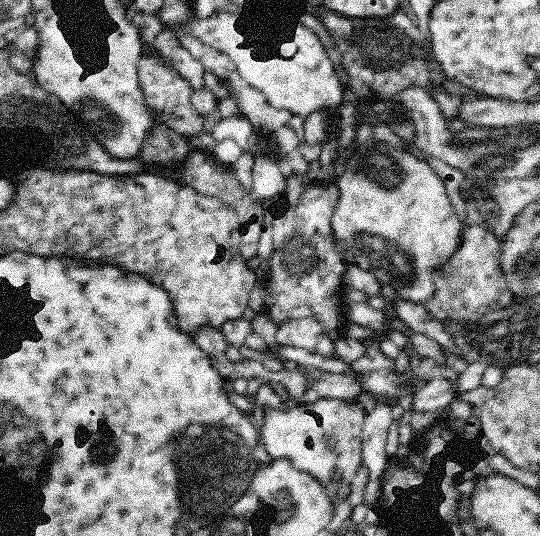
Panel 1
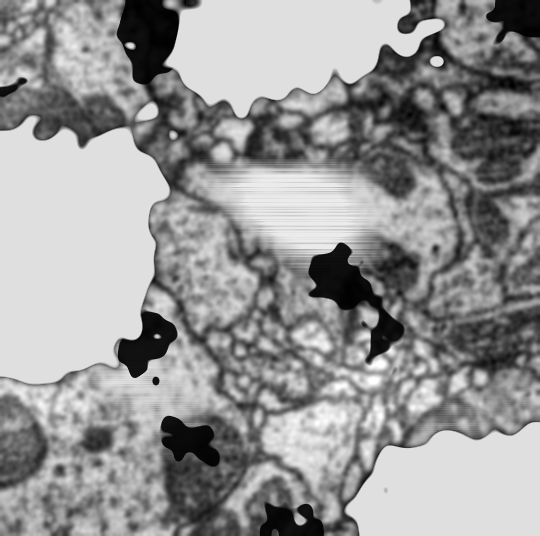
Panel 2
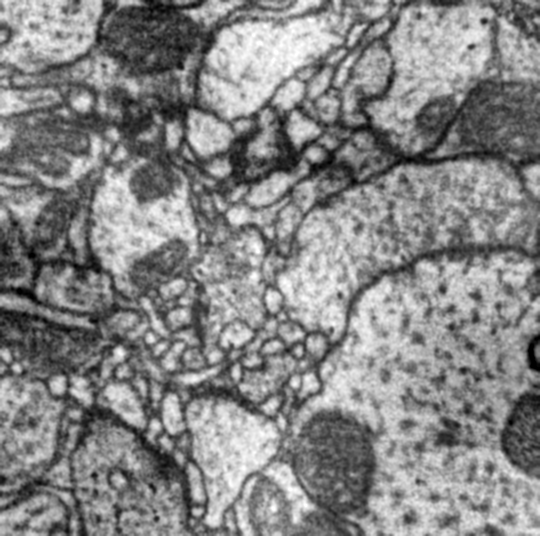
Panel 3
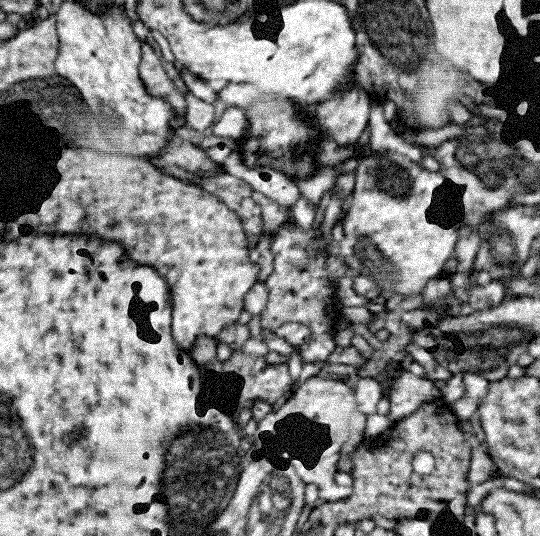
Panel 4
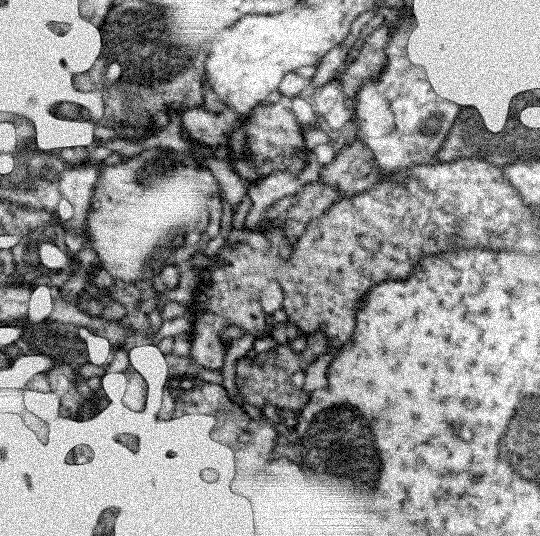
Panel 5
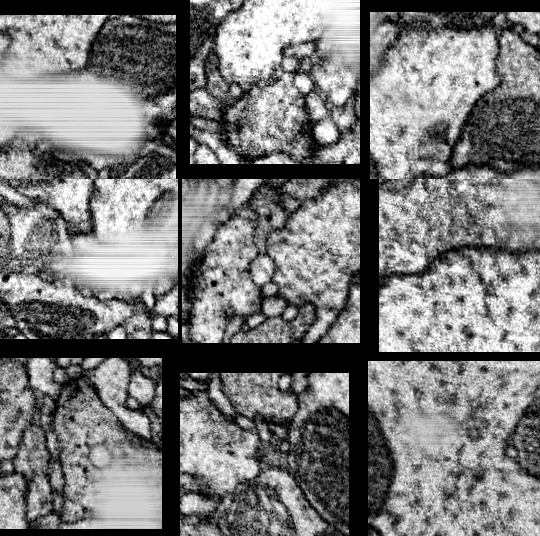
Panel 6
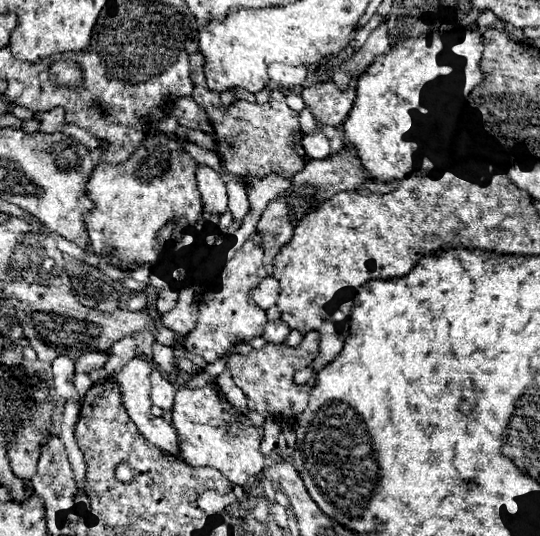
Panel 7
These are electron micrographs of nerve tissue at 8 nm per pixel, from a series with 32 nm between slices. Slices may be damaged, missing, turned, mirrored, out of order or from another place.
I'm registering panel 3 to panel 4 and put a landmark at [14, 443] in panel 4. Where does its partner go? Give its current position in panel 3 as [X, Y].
[523, 435]

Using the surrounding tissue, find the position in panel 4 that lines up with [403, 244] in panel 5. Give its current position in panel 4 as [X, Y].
[143, 229]

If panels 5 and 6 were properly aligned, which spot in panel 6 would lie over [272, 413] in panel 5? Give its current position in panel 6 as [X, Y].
[260, 421]

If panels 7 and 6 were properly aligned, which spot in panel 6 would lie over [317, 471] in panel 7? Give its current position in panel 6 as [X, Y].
[317, 478]

